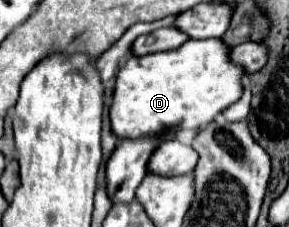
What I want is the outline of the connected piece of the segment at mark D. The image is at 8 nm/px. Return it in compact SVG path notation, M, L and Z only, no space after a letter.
M204 38L204 40L188 40L180 48L164 52L164 54L146 54L146 56L130 56L118 70L114 96L110 104L110 122L112 130L118 138L140 138L146 134L156 134L162 130L200 130L208 126L222 110L240 100L244 92L242 78L246 74L244 66L234 64L230 58L232 46L222 42L222 38Z

